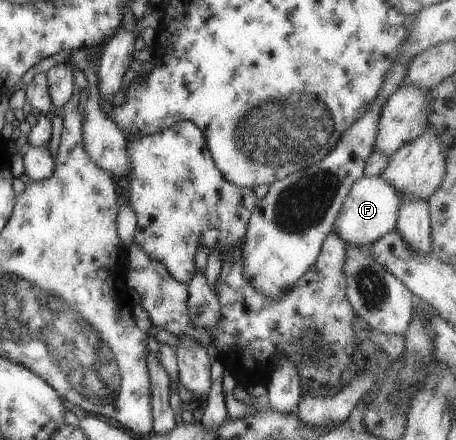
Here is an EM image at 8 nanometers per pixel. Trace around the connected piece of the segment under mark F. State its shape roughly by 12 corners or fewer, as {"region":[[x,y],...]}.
{"region":[[378,175],[356,180],[333,230],[371,245],[395,229],[400,195]]}

